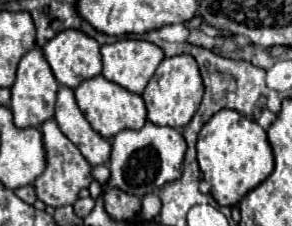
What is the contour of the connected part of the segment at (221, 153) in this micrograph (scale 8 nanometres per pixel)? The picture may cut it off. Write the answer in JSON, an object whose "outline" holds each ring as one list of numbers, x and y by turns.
{"outline":[[231,109,215,113,211,121,203,125,197,141,197,161,203,179,211,185,213,199,227,207,237,205,273,171,273,151,267,141,267,133,257,125,257,121,251,121]]}

